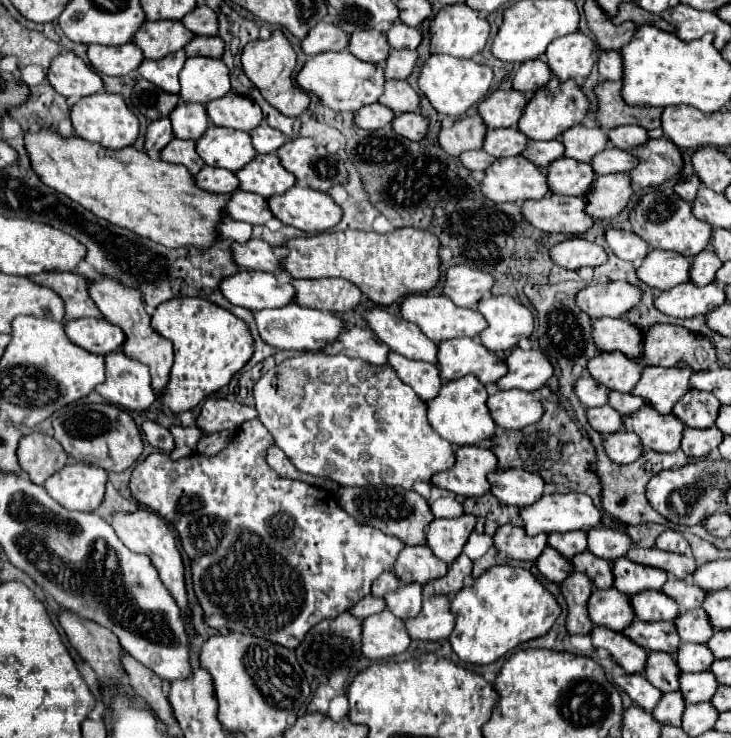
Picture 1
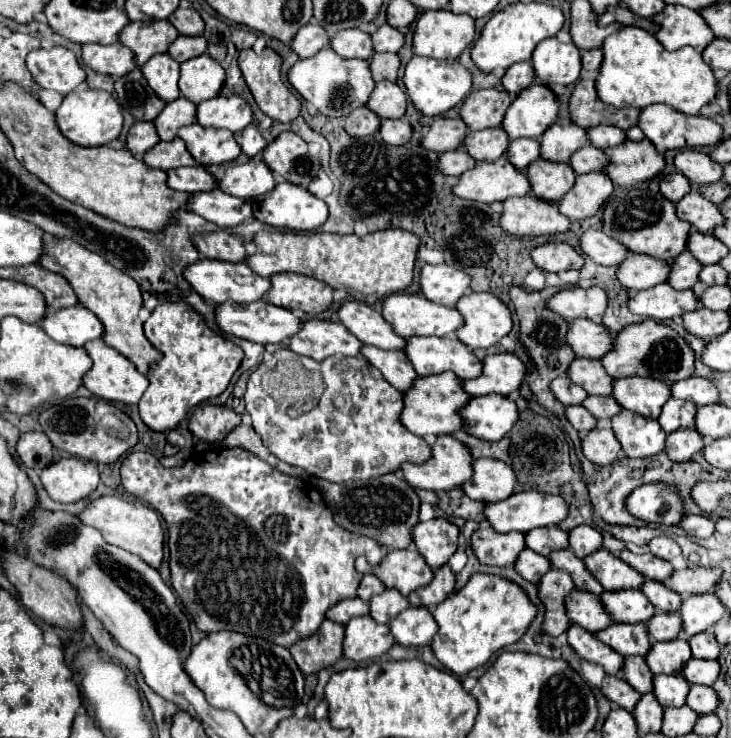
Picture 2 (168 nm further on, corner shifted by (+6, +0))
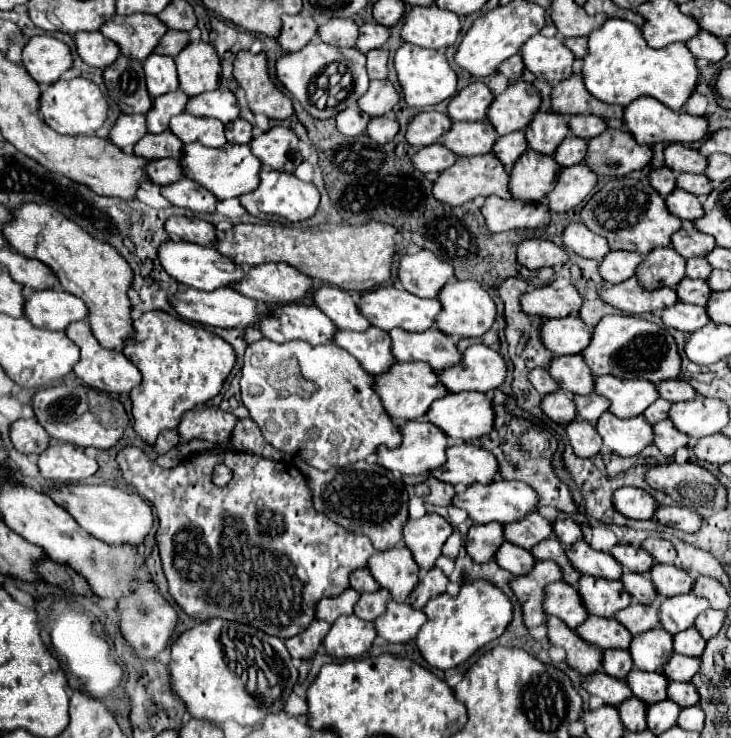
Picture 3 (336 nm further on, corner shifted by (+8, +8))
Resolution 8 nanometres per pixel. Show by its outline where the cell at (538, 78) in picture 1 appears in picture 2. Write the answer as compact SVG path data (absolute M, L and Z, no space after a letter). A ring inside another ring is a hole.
M530 62L512 64L502 76L502 84L510 94L518 94L520 90L528 88L532 82L534 82L534 68L530 66Z

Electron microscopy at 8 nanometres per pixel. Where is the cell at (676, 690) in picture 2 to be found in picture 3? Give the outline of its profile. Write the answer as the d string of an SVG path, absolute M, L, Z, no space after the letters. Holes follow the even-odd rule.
M632 670L626 676L626 684L630 686L632 694L646 704L654 704L668 698L668 684L670 680L664 676L664 672L642 672Z

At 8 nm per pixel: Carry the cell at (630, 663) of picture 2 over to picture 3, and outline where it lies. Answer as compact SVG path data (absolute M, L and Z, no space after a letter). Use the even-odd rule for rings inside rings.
M604 650L602 668L606 674L624 680L626 674L634 668L634 662L628 650Z

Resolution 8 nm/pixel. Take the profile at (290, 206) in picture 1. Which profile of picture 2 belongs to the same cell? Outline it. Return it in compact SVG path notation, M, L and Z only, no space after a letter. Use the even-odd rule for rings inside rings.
M280 182L268 194L252 200L252 214L256 220L270 224L274 228L290 228L290 230L306 232L306 230L316 230L326 222L328 206L324 200L310 194L306 188L292 186L290 182Z

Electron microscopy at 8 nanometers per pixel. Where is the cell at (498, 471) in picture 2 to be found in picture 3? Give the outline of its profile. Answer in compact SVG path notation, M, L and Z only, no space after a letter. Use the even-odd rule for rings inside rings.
M470 442L462 446L450 446L446 466L434 470L432 476L438 480L450 482L454 486L472 486L472 484L492 484L500 476L498 460L494 454L474 446Z

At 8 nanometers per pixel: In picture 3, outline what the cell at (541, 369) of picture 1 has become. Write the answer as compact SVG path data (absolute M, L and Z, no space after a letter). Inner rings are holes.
M474 344L464 352L464 360L450 370L442 370L440 378L450 392L490 392L496 390L506 380L506 360L500 352Z

